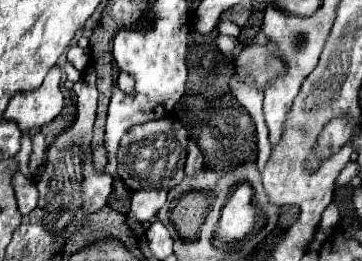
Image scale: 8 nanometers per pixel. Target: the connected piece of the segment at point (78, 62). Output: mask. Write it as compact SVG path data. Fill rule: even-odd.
M78 44L68 50L68 60L72 62L72 66L74 66L78 72L84 72L84 70L90 66L90 56L88 56L88 52L86 52L84 48L80 48Z

